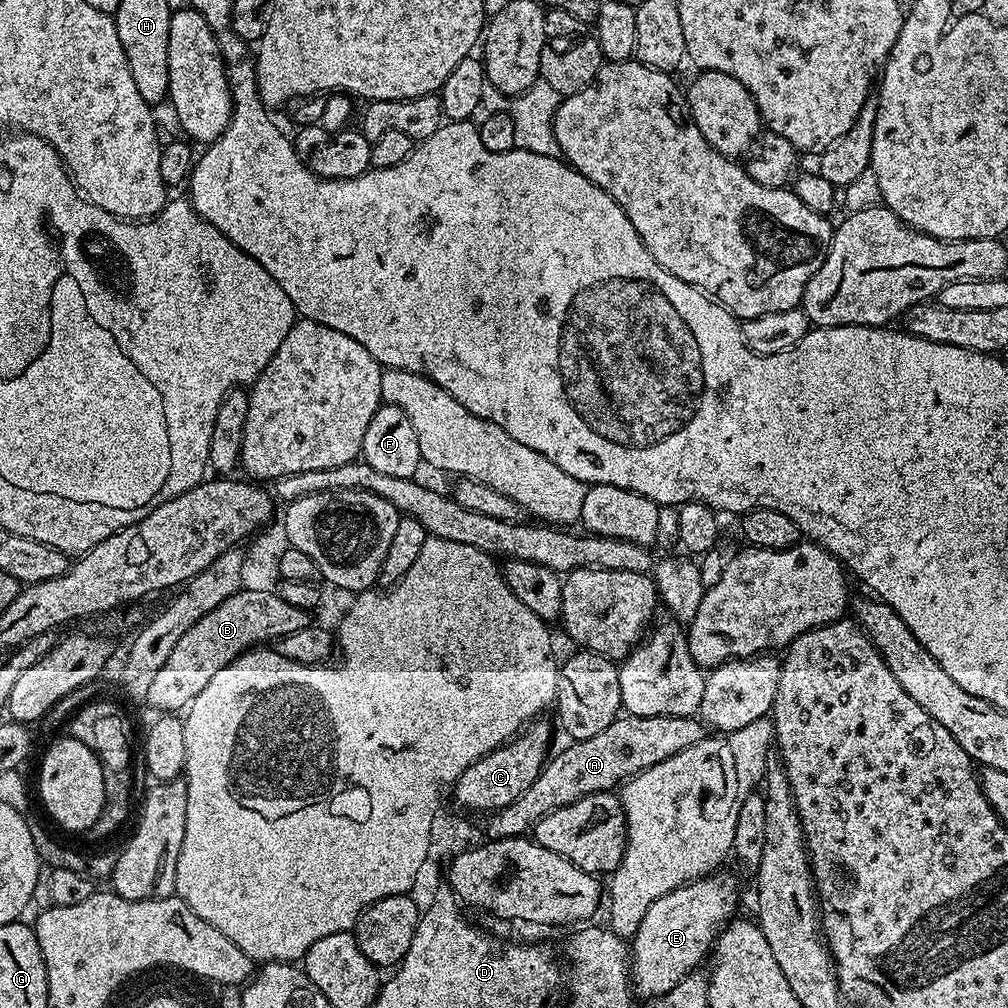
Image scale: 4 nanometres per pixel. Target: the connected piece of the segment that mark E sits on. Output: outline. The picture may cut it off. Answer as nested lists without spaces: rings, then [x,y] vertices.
[[[720,875],[702,876],[690,884],[683,884],[678,890],[670,890],[670,894],[662,894],[658,902],[650,902],[646,918],[642,918],[630,941],[630,983],[637,997],[655,998],[666,994],[688,973],[697,971],[701,967],[700,959],[709,955],[721,928],[737,915],[736,880],[732,876]]]

